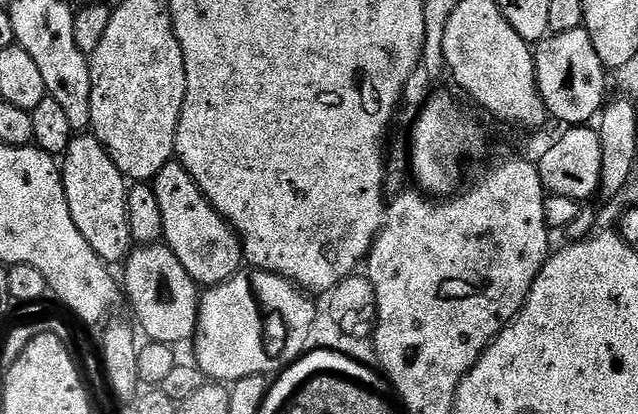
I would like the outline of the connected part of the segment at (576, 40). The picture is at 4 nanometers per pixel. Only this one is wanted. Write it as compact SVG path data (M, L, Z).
M583 27L575 31L555 33L540 42L535 49L537 83L541 99L548 109L548 116L558 117L569 127L581 127L600 114L606 104L605 64L591 43L591 35Z

